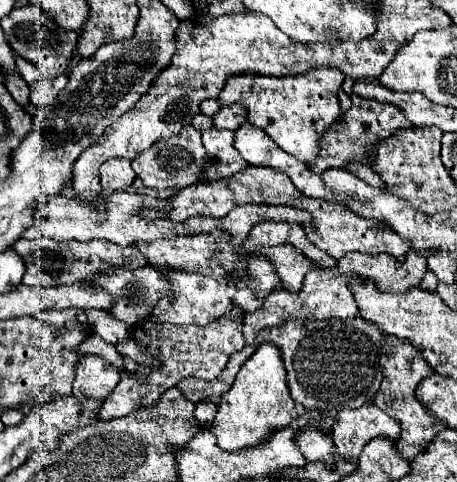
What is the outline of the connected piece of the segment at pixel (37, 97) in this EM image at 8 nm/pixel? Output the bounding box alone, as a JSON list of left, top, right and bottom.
[29,75,67,107]

